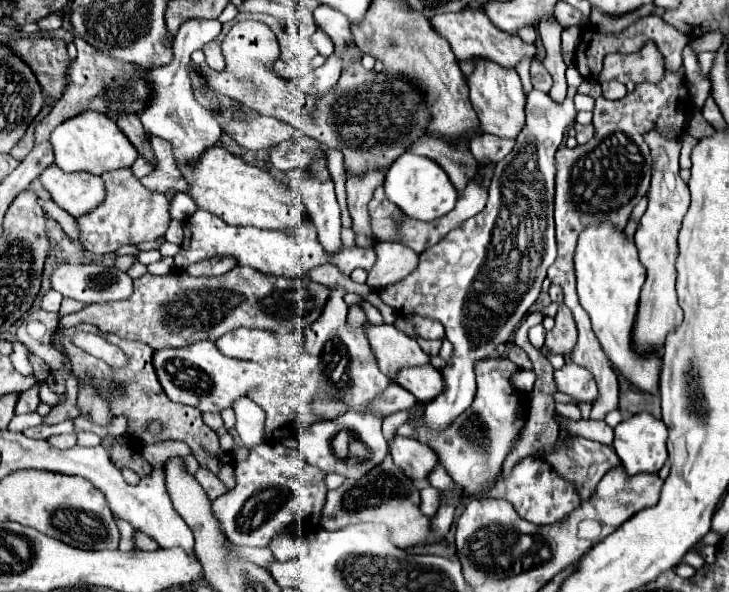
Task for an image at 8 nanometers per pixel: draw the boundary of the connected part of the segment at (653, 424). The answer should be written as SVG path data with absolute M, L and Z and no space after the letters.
M648 412L634 414L630 420L620 422L614 428L614 450L620 456L620 462L630 476L640 474L640 472L658 472L668 458L666 440L668 440L668 430L664 422L654 418Z

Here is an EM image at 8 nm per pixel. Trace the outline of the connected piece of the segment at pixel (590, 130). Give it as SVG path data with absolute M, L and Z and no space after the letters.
M576 122L574 128L576 128L576 140L578 140L578 144L586 144L594 136L594 126L582 126L582 124Z

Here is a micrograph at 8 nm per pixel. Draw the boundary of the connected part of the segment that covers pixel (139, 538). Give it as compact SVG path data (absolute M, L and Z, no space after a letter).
M134 532L132 540L134 540L136 548L140 548L140 550L156 550L158 548L156 542L152 542L152 538L148 538L146 534L140 534L140 532Z

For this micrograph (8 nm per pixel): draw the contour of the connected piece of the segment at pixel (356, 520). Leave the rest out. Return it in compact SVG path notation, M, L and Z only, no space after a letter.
M386 458L376 470L370 472L370 480L360 482L344 482L340 488L328 492L328 500L322 510L320 526L324 530L340 530L348 524L362 524L362 522L374 522L384 524L390 530L390 540L398 544L398 548L418 546L424 544L424 534L428 534L428 520L420 508L420 494L414 488L412 480L404 476L404 472L392 462L392 458Z

